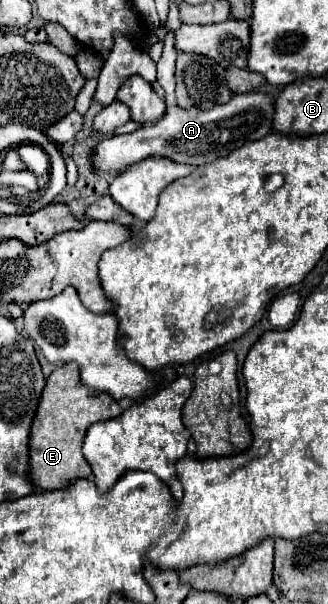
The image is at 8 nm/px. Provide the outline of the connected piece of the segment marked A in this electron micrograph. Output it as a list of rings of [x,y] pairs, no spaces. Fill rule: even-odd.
[[[167,33],[163,41],[163,55],[161,61],[157,63],[157,83],[165,91],[165,105],[167,111],[165,115],[153,123],[153,125],[141,125],[133,133],[125,135],[109,135],[103,137],[95,149],[93,149],[93,159],[91,167],[97,175],[107,175],[107,173],[123,173],[125,167],[139,163],[147,157],[167,157],[175,163],[185,163],[185,165],[207,165],[219,157],[229,155],[237,147],[245,145],[247,141],[257,141],[273,131],[273,117],[275,117],[275,97],[271,97],[265,91],[255,91],[255,93],[243,93],[243,95],[233,95],[229,103],[215,105],[213,109],[183,109],[177,107],[175,101],[175,57],[177,51],[173,51],[173,35]]]

